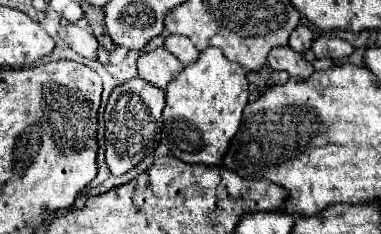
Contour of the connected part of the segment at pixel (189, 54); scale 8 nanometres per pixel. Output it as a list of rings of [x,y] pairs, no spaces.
[[[169,35],[165,41],[165,49],[169,49],[183,65],[195,63],[199,57],[199,51],[195,49],[195,45],[181,35]]]

